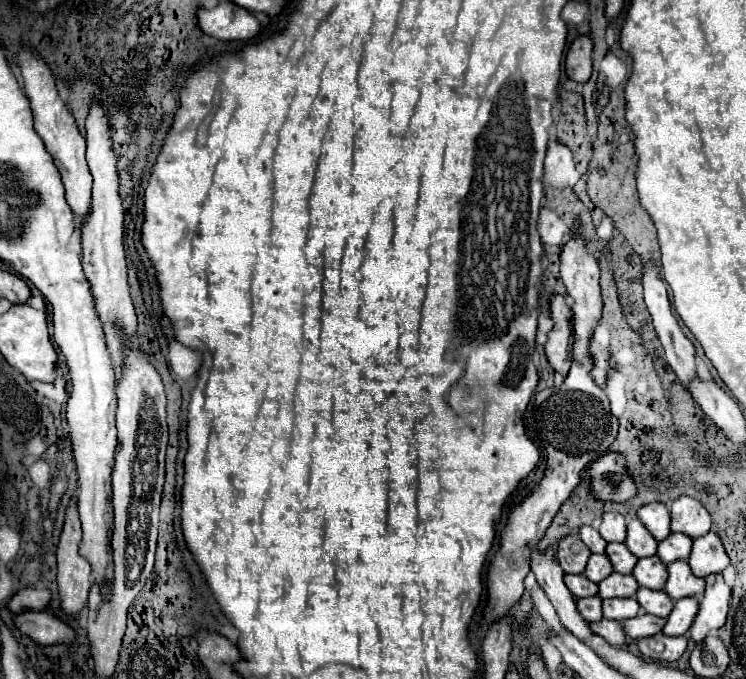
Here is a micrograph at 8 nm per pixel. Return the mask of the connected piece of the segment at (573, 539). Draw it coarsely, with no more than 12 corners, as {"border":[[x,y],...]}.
{"border":[[578,533],[558,543],[564,573],[582,573],[590,557]]}

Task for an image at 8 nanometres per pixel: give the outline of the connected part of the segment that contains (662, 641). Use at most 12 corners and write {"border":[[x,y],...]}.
{"border":[[664,633],[638,641],[640,657],[676,661],[688,639]]}

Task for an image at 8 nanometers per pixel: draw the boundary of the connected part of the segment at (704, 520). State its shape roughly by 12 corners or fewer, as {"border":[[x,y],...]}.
{"border":[[694,497],[670,505],[670,531],[698,539],[712,519]]}

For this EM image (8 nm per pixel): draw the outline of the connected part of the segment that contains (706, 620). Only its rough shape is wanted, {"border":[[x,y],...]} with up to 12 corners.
{"border":[[722,575],[706,577],[706,591],[690,627],[702,639],[726,623],[730,587]]}

